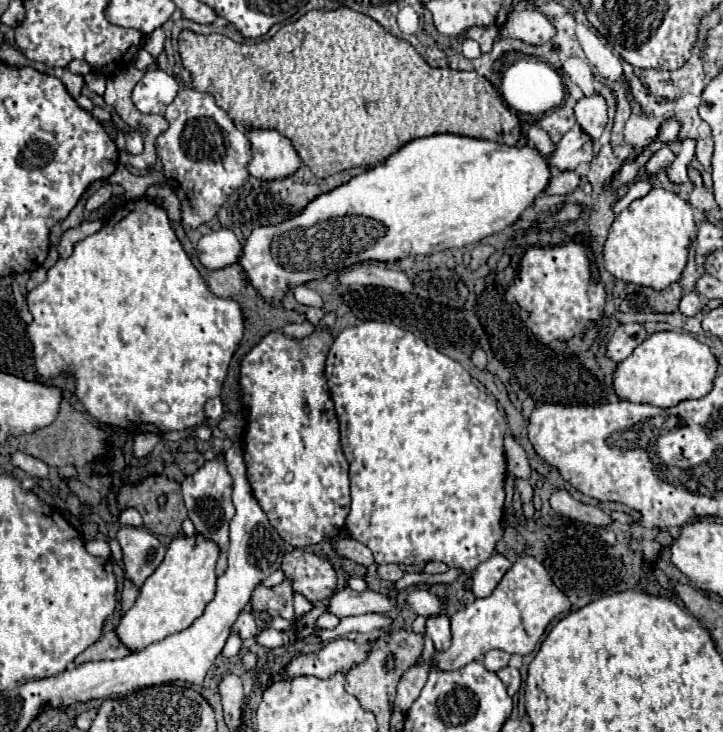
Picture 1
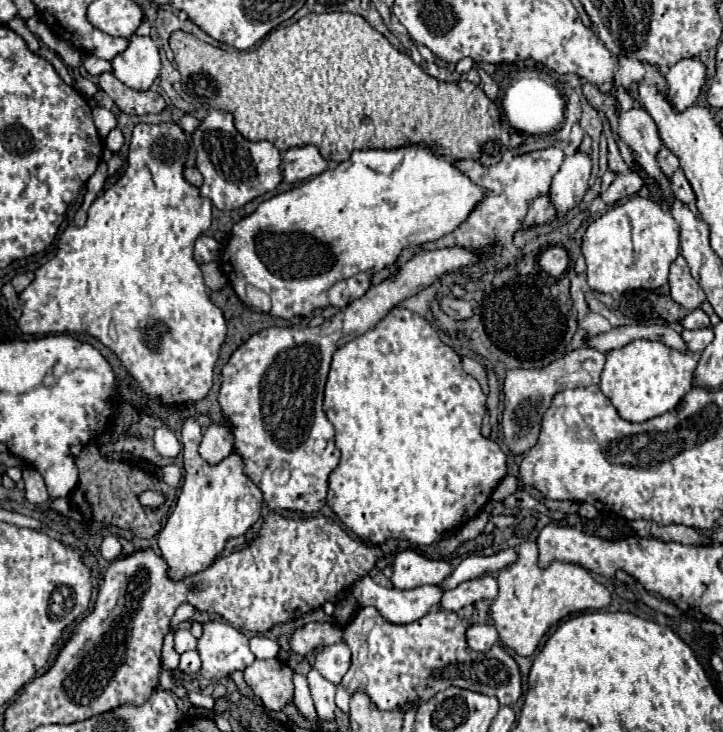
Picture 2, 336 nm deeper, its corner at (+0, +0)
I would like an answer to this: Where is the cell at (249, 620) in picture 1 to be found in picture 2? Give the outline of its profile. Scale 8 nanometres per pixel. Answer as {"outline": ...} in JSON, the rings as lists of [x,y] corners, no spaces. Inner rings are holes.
{"outline":[[[210,620],[202,624],[202,636],[198,638],[198,654],[202,658],[202,668],[200,674],[206,680],[222,680],[226,678],[230,672],[234,670],[244,670],[246,666],[250,666],[254,662],[254,654],[250,652],[248,646],[248,636],[244,632],[240,632],[238,628],[234,628],[232,624],[224,622],[224,620]]]}

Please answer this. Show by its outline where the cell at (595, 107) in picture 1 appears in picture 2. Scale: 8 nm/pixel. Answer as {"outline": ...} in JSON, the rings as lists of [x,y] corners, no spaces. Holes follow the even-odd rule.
{"outline":[[[582,152],[564,158],[564,164],[560,172],[552,178],[550,186],[552,204],[556,206],[558,218],[564,218],[572,208],[576,208],[582,202],[588,190],[590,170],[592,170],[592,160]]]}

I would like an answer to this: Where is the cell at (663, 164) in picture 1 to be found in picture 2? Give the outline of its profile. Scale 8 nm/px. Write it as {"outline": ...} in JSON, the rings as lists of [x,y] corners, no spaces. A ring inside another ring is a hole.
{"outline":[[[622,172],[616,176],[616,180],[600,194],[600,198],[606,202],[606,204],[614,204],[622,198],[628,198],[628,196],[634,196],[640,188],[644,186],[642,178],[636,174],[636,172]]]}

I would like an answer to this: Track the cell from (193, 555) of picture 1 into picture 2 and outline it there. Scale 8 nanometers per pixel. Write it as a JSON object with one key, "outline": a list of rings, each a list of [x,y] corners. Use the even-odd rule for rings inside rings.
{"outline":[[[186,420],[182,426],[184,480],[178,494],[178,504],[158,534],[158,548],[162,558],[168,562],[170,578],[174,580],[206,570],[224,550],[226,540],[246,534],[246,530],[260,518],[262,510],[260,488],[244,474],[244,460],[240,454],[234,464],[208,464],[198,454],[200,438],[200,426]]]}

